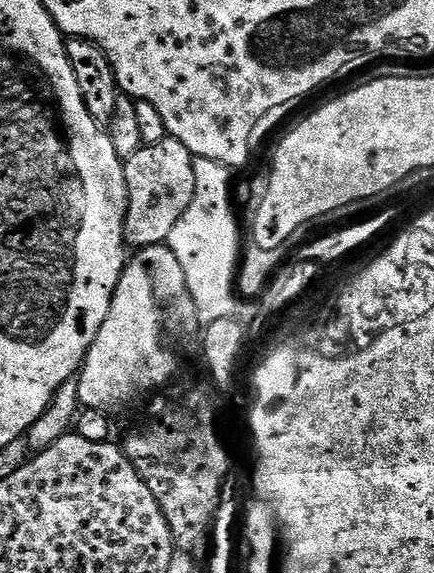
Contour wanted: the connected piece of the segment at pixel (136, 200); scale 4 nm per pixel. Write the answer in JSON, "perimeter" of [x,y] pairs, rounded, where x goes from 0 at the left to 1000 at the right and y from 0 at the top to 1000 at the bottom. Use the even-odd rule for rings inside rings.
{"perimeter":[[[401,241],[325,253],[286,279],[295,363],[286,380],[286,421],[297,433],[364,431],[385,426],[419,372],[447,351],[447,272],[419,246]]]}

